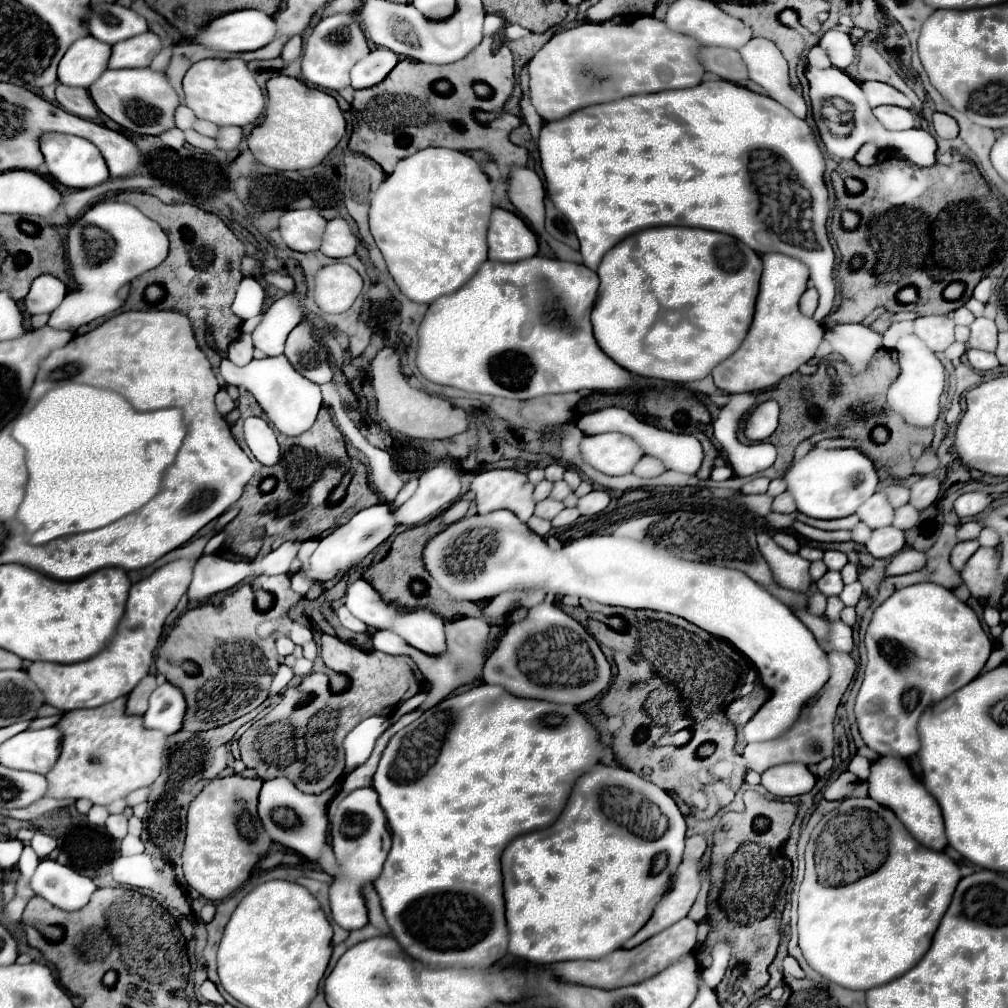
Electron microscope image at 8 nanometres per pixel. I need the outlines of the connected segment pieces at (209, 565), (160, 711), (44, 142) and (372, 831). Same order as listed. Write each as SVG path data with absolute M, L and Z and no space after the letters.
M203 555L203 559L197 561L197 579L193 579L191 605L199 605L221 591L233 589L251 575L251 563L221 559L223 557L219 555Z
M171 683L159 685L149 697L149 709L143 715L147 729L161 729L167 735L181 729L185 717L185 699L181 689Z
M43 133L41 139L41 153L45 155L45 163L49 167L49 173L63 185L75 187L75 189L87 189L101 185L109 179L109 169L105 165L105 159L101 157L101 151L83 137L73 137L67 133Z
M373 787L357 789L339 803L335 817L331 819L331 847L341 867L341 875L335 877L329 889L333 921L349 931L361 929L367 925L367 907L361 895L361 885L371 883L381 873L383 861L391 849L387 817Z

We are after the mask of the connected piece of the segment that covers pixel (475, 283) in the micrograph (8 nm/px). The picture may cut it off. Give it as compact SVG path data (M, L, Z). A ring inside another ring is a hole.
M539 255L517 263L485 261L477 275L459 291L439 297L429 305L425 313L425 329L421 321L417 333L417 367L423 377L433 383L507 399L533 399L539 395L569 393L581 389L611 391L627 387L631 383L631 375L621 369L611 357L607 357L593 337L589 313L597 297L597 285L597 273L581 263L569 263ZM553 305L561 305L563 313L567 315L567 321L563 325L549 321L549 311Z

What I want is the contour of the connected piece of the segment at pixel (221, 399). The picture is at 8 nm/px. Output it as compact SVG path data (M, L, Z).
M221 389L219 393L217 393L217 409L219 409L219 413L221 415L227 415L229 411L233 411L235 409L235 401L229 397L229 393L227 393L227 389Z

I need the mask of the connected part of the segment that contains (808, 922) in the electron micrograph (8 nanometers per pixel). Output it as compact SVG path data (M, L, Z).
M893 819L893 833L889 833L889 861L877 869L877 873L869 873L855 881L853 885L843 887L825 887L817 881L803 881L799 889L799 947L807 963L827 977L833 983L839 983L847 989L873 989L883 983L889 983L903 973L907 973L913 965L921 961L927 953L933 933L939 927L945 909L953 897L953 889L961 879L959 867L941 851L925 849L903 825Z

